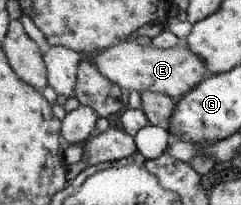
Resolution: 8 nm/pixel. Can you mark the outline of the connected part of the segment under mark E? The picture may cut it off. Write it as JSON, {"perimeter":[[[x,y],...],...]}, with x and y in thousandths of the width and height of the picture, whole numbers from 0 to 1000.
{"perimeter":[[[515,200],[378,278],[373,302],[432,380],[498,429],[577,454],[672,454],[722,488],[751,483],[759,459],[780,459],[867,366],[846,307],[772,234],[763,200],[710,239],[585,224],[568,200]]]}

